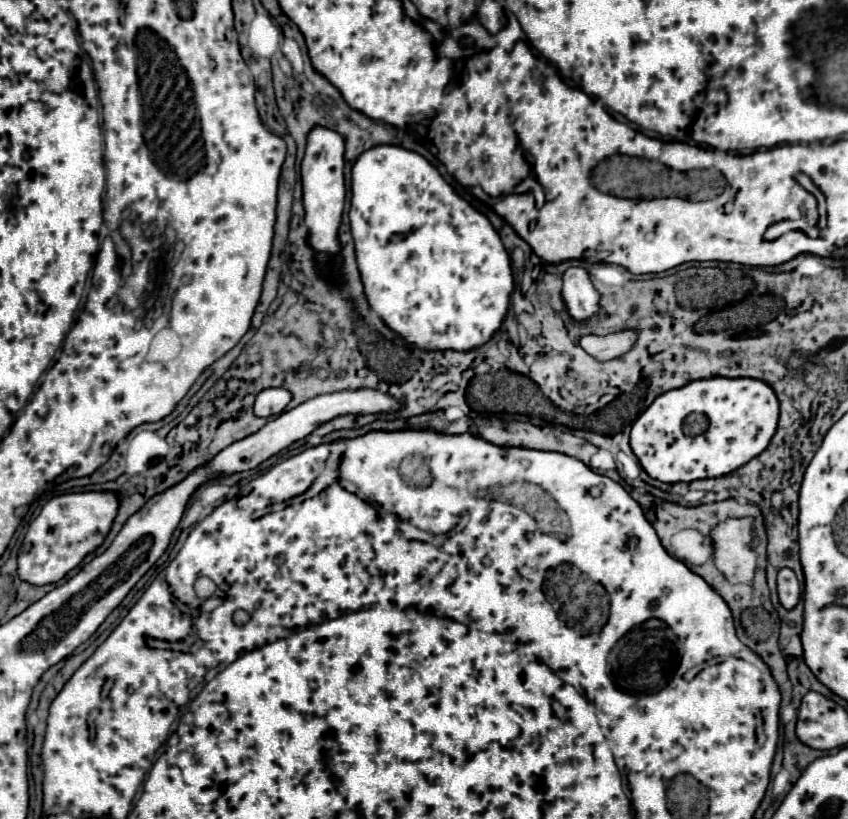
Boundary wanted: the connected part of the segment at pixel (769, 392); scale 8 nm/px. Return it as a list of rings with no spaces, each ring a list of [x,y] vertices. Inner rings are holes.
[[[723,378],[693,380],[681,388],[669,390],[653,400],[653,404],[635,420],[631,428],[631,448],[639,458],[643,470],[661,482],[693,482],[699,478],[717,478],[735,472],[755,456],[759,456],[771,442],[779,420],[779,400],[769,384],[755,378]],[[691,412],[705,412],[711,420],[709,428],[699,436],[687,436],[683,422]]]

